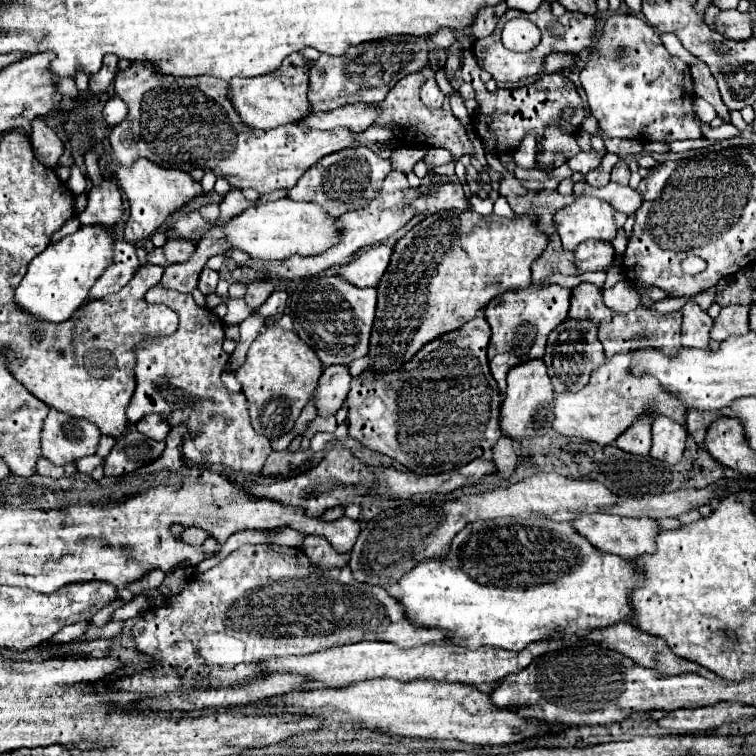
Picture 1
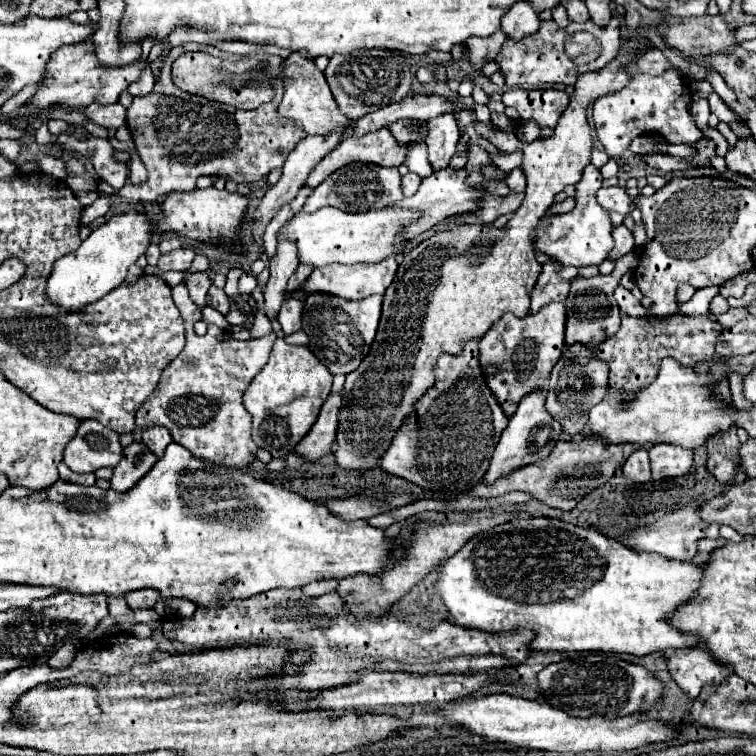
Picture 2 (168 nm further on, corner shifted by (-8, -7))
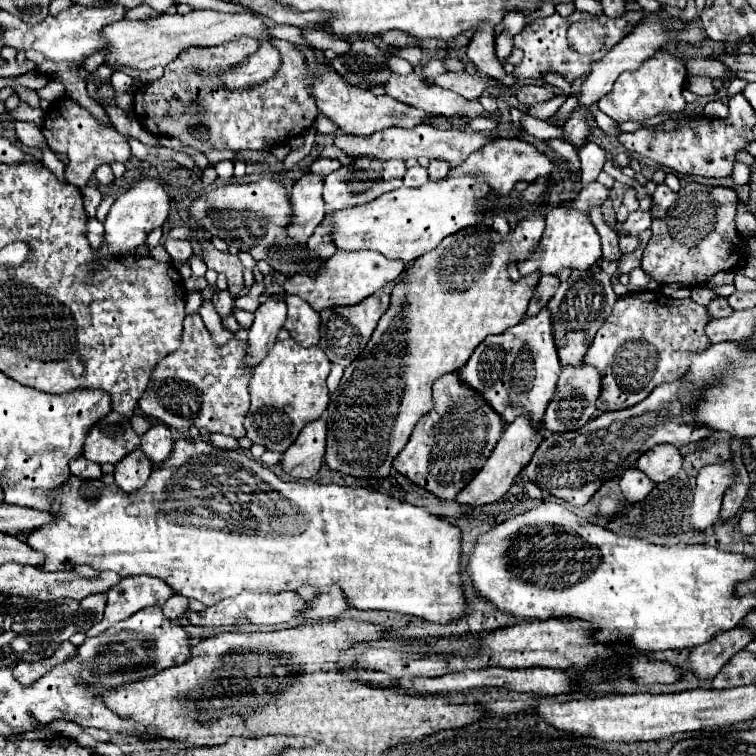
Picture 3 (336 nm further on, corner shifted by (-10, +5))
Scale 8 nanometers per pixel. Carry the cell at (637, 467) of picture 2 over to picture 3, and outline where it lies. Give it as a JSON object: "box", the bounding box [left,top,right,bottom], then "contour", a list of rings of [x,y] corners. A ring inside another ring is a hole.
{"box":[620,468,654,506],"contour":[[[630,468],[620,478],[620,488],[622,488],[622,496],[624,496],[626,504],[636,506],[642,500],[646,500],[646,496],[652,492],[654,484],[648,482],[648,476],[644,476],[644,472]]]}

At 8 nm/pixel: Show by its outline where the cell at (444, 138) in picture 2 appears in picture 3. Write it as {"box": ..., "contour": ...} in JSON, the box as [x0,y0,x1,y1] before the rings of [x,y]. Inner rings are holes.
{"box":[428,160,448,180],"contour":[[[432,160],[428,166],[428,174],[430,174],[430,180],[442,180],[448,174],[448,164],[444,164],[442,160]]]}

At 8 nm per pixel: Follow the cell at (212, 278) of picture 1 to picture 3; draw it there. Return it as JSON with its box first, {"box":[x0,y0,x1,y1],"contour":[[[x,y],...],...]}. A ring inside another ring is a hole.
{"box":[212,290,234,318],"contour":[[[218,290],[212,296],[212,306],[214,310],[220,314],[220,318],[226,318],[232,314],[232,306],[234,306],[234,298],[230,296],[228,290]]]}

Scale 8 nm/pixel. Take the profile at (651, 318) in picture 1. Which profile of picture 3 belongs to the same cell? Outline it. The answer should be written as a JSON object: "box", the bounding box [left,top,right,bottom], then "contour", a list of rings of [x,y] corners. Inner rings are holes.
{"box":[584,290,710,412],"contour":[[[644,290],[618,298],[612,314],[602,324],[594,344],[584,356],[584,364],[600,372],[602,390],[596,408],[608,412],[636,406],[658,384],[678,380],[682,372],[690,368],[688,354],[710,348],[710,340],[704,334],[708,320],[706,306],[690,298],[672,300],[658,290]]]}

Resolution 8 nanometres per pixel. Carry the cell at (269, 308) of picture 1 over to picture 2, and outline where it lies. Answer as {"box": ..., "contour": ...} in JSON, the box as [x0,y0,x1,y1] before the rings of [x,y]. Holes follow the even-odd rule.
{"box":[278,298,302,334],"contour":[[[286,298],[284,304],[278,310],[278,322],[284,330],[284,334],[292,334],[296,330],[300,330],[300,316],[302,316],[302,302],[296,298]]]}

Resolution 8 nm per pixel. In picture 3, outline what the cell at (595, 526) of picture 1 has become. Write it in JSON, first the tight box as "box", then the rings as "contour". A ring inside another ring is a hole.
{"box":[692,460,736,530],"contour":[[[732,460],[708,464],[698,472],[698,486],[692,500],[692,524],[696,530],[706,530],[720,520],[720,506],[724,492],[732,488],[736,478],[736,466]]]}

